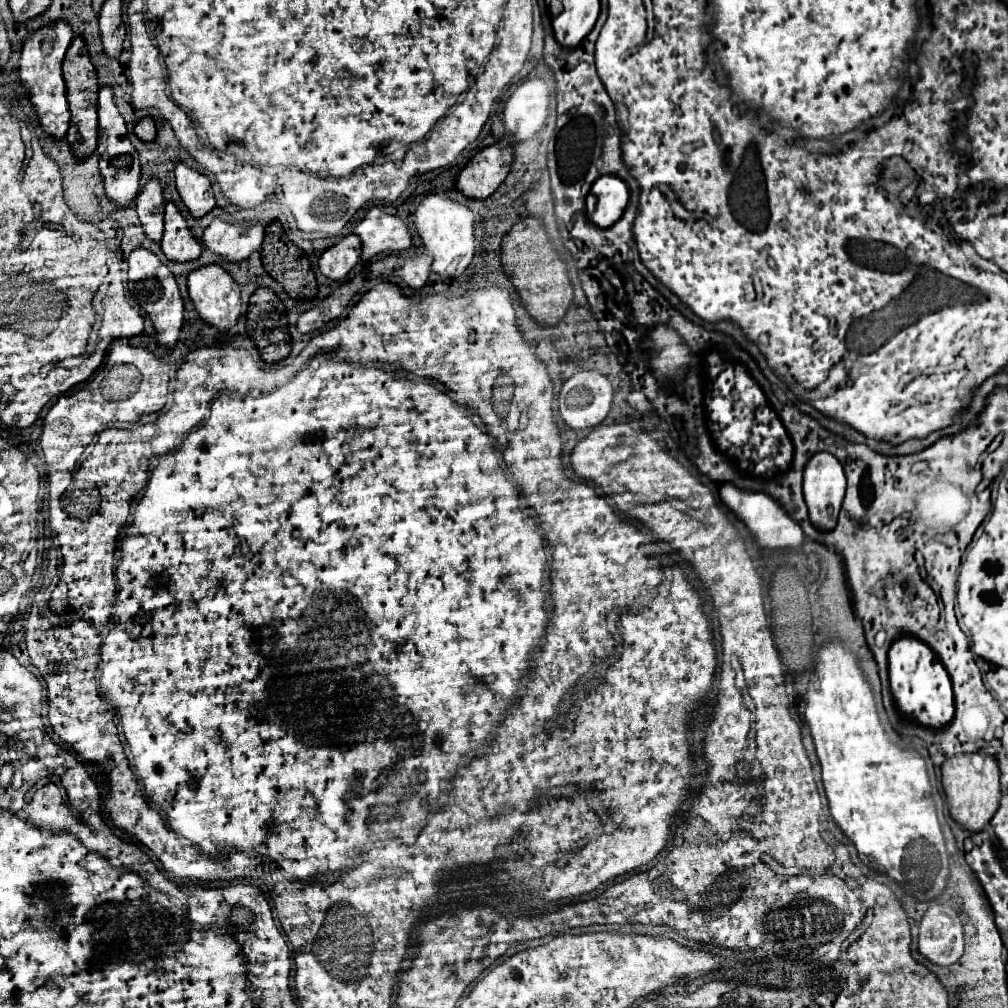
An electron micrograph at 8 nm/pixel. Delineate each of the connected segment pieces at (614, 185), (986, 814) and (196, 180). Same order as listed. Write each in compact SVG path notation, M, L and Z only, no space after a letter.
M604 174L600 176L588 198L586 198L586 210L590 214L590 222L596 222L596 226L612 226L622 214L630 200L630 190L622 178L616 174Z
M956 754L946 758L942 764L942 786L950 804L952 818L972 830L982 830L994 816L1000 806L1000 768L998 760L990 754Z
M176 162L176 188L192 212L192 216L200 218L216 206L212 182L206 174L190 168L186 162Z

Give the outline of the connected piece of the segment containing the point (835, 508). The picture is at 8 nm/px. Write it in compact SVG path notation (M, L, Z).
M816 452L804 466L804 500L814 526L832 530L846 490L842 462L830 452Z

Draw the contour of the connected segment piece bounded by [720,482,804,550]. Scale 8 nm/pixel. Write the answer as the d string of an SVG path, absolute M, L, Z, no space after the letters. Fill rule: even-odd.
M722 482L720 484L720 498L740 520L744 520L744 524L748 526L748 530L754 534L756 542L762 548L768 548L768 550L796 548L798 550L798 546L802 546L804 532L802 532L800 524L796 520L792 520L790 514L782 508L782 504L776 498L772 498L770 494L740 488L740 486L734 486L732 482Z

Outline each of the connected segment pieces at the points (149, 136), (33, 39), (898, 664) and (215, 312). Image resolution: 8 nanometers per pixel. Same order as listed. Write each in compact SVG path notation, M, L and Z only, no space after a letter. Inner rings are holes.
M144 116L142 120L138 120L138 124L136 124L134 132L136 132L136 134L138 134L138 138L140 138L140 140L144 140L144 142L154 140L154 138L156 138L156 122L154 122L154 118Z
M54 22L50 26L44 26L40 30L34 30L28 34L22 46L22 58L20 58L20 80L28 88L32 104L38 112L40 124L48 134L54 134L54 138L64 138L70 126L70 108L68 108L68 94L66 94L66 80L62 76L62 62L66 56L66 50L74 38L72 26L68 22Z
M910 634L898 636L888 650L888 664L890 664L888 668L890 668L892 694L902 716L932 728L942 728L952 720L954 696L950 676L944 664L938 660L934 650L926 642L914 636L910 638Z
M220 264L192 270L188 274L188 294L200 318L220 330L234 326L242 312L240 286Z

